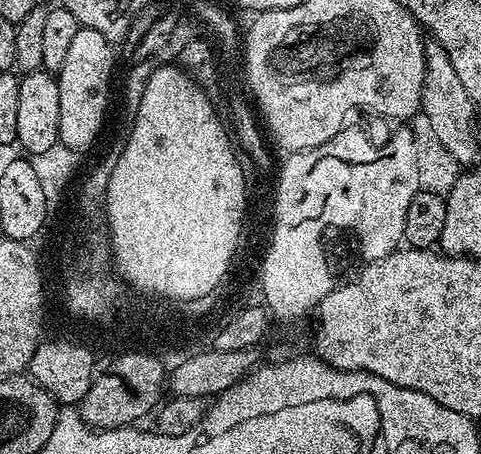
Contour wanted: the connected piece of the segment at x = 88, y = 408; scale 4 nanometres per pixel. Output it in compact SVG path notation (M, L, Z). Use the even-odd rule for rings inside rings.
M130 351L124 360L112 362L107 373L94 376L87 395L83 395L81 417L92 429L123 429L136 426L162 404L161 388L167 385L167 365L149 351Z

